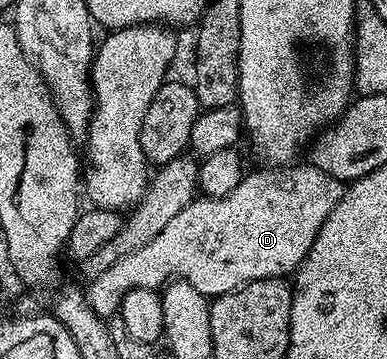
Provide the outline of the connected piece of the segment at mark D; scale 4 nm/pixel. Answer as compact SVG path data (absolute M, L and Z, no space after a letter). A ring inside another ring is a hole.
M290 164L285 168L262 168L255 174L247 173L236 184L234 191L223 198L195 197L148 244L136 248L128 256L124 256L108 272L100 272L100 276L89 279L88 305L103 320L117 315L122 309L124 296L132 292L132 288L148 288L158 290L171 280L181 280L192 284L201 294L217 296L238 290L257 278L286 278L293 275L308 256L324 220L336 208L343 196L344 184L339 178L309 164Z

